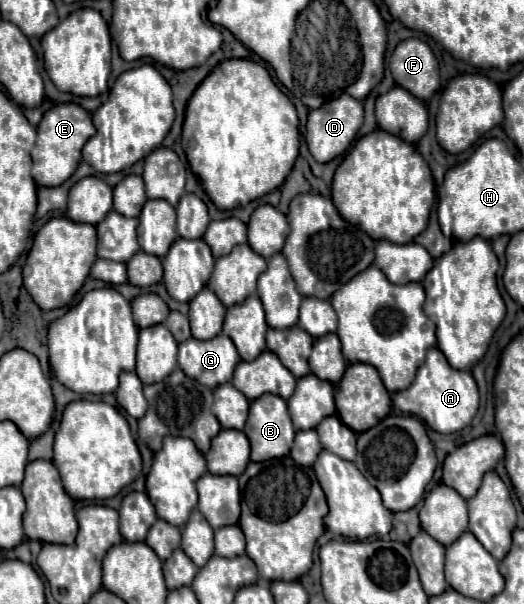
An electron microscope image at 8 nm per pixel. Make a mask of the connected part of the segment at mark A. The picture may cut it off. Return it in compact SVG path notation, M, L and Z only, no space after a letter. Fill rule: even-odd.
M430 348L424 364L418 368L414 384L402 392L396 392L392 396L392 402L394 402L394 408L398 404L400 412L418 416L428 428L440 434L452 434L472 422L478 410L478 388L470 372L458 372L450 368L442 352L438 348Z

